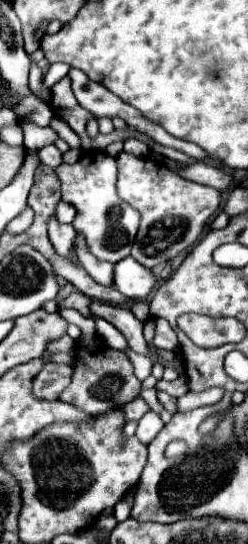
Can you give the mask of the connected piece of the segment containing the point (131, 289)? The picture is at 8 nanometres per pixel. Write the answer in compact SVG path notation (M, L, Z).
M127 257L115 265L115 289L129 299L143 301L151 295L157 281L168 279L171 272L171 261L166 263L159 275L154 275L151 269L143 267L133 257Z

